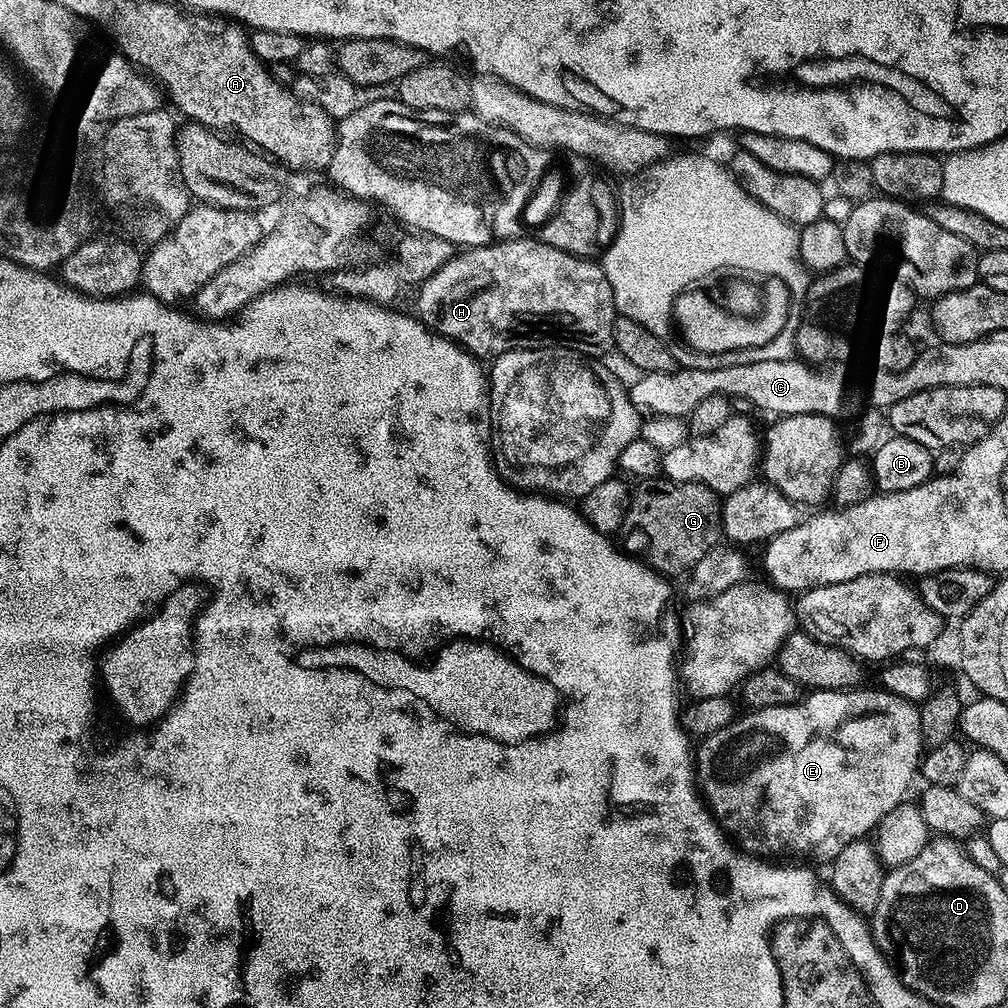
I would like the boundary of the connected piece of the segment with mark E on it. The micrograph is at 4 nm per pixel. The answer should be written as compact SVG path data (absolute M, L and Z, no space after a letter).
M865 687L863 690L848 690L843 694L827 690L812 690L798 704L790 706L770 706L749 711L722 730L703 737L704 744L695 749L694 767L698 777L698 788L705 804L708 805L717 824L743 851L761 858L780 858L783 852L793 852L796 856L809 856L812 860L831 862L850 842L863 840L877 827L884 815L903 803L908 795L912 779L917 779L924 739L920 733L920 710L915 703L904 700L892 692Z

